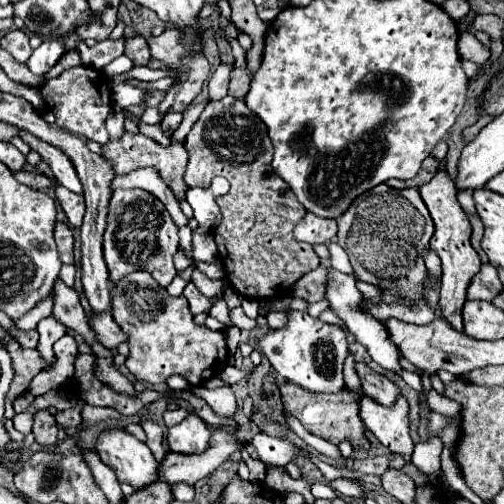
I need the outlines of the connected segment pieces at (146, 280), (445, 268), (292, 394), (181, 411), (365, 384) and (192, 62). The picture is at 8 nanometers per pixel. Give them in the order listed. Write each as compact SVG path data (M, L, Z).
M138 270L120 278L112 286L110 296L112 316L116 324L130 336L130 356L126 360L126 368L136 376L136 380L160 384L166 382L168 376L180 374L190 384L198 386L212 376L218 376L228 364L226 336L212 332L206 326L196 326L188 300L184 296L170 296L150 272Z
M438 172L434 176L434 180L430 184L424 184L424 188L420 188L420 194L424 198L424 202L428 204L428 210L434 218L436 224L436 232L430 240L430 246L436 248L438 256L442 258L442 288L440 288L440 310L442 310L442 318L458 332L462 332L462 306L466 302L466 288L472 280L472 276L476 276L476 272L480 270L480 258L476 254L476 250L470 246L470 220L464 214L456 194L456 186L450 180L450 176L446 172Z
M278 380L280 386L280 394L282 394L282 402L284 402L284 410L292 416L296 416L304 428L316 436L322 436L326 440L330 440L332 444L340 444L342 440L350 438L356 450L368 450L370 444L364 438L364 424L360 420L360 406L358 406L358 398L344 390L338 392L336 396L328 396L328 394L310 394L310 392L302 392L302 388L296 388L296 384L288 384L288 380Z
M178 408L178 410L172 410L172 412L164 412L164 424L168 428L172 428L172 426L180 424L186 418L186 414L188 414L186 408Z
M356 364L354 368L356 368L356 374L358 374L360 382L362 382L362 390L368 396L372 396L376 402L392 404L392 400L396 400L396 396L400 394L396 384L392 384L386 376L374 372L366 364Z
M170 28L164 30L160 36L150 36L148 38L148 48L152 52L152 58L160 60L162 64L166 64L168 70L176 72L174 84L168 88L166 98L160 104L160 116L164 116L168 112L182 112L200 94L202 84L204 84L204 80L208 78L208 72L210 72L210 66L208 66L208 60L204 58L204 54L192 56L192 54L184 52L184 46L178 42L178 38L180 38L180 32L170 30Z

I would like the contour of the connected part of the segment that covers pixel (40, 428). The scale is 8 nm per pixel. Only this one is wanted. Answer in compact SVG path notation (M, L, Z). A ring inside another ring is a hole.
M38 410L34 414L34 438L38 444L42 446L52 446L56 444L56 434L58 434L58 426L54 416L48 410Z

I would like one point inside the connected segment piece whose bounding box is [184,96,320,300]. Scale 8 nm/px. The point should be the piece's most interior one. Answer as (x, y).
(262, 259)

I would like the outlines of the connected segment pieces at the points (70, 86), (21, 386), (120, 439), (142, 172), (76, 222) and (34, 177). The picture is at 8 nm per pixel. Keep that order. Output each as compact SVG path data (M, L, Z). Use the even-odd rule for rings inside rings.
M76 66L70 68L66 72L62 72L58 78L46 80L40 86L40 92L46 100L46 108L56 116L56 124L72 134L80 134L88 140L94 140L98 144L106 144L110 140L108 132L106 132L106 116L110 114L110 106L112 106L112 94L110 94L110 82L108 78L94 70L94 68L84 68L84 66Z
M16 340L8 342L8 352L12 356L12 366L16 370L16 376L14 376L14 380L10 384L10 392L6 396L6 418L14 418L16 412L12 408L12 402L16 400L16 396L28 392L32 378L44 370L44 360L38 350L22 348Z
M122 428L100 434L96 446L102 462L116 472L120 484L130 484L134 490L142 490L158 480L160 464L150 448Z
M140 168L140 170L130 172L128 176L116 176L112 180L112 190L114 188L142 188L142 190L148 190L150 194L160 198L160 202L166 206L166 210L170 212L170 218L174 220L174 224L178 228L188 224L188 218L180 210L180 204L174 198L172 190L162 182L162 178L158 176L158 172L154 168Z
M58 186L58 188L56 188L56 198L58 198L62 210L64 210L66 216L68 216L70 226L80 228L82 218L84 218L84 198L82 198L80 194L70 192L70 190L64 188L64 186Z
M18 172L16 174L16 180L20 180L22 184L34 188L34 190L46 190L46 188L56 188L56 182L44 174L34 174L34 172Z

